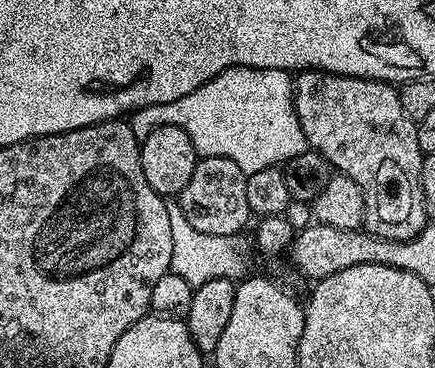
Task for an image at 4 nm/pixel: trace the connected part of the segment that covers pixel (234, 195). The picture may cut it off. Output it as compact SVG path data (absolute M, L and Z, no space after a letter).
M220 152L199 157L196 172L192 172L192 180L184 184L176 202L182 205L182 214L191 226L191 231L211 238L228 238L238 233L252 221L248 208L246 192L246 174L236 164L236 160L228 160Z

